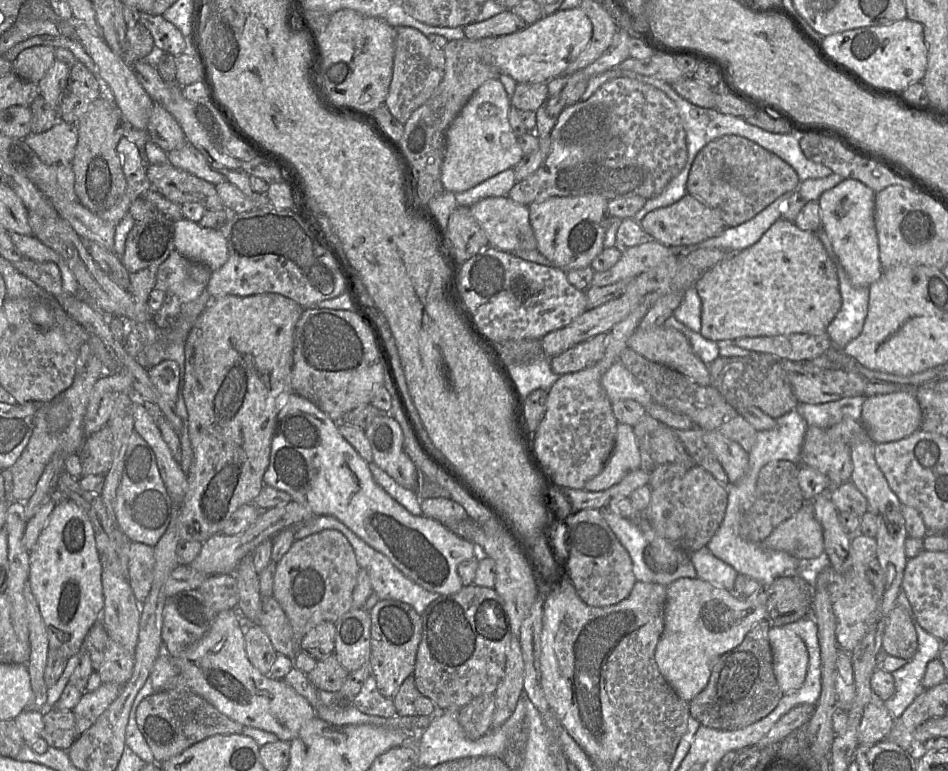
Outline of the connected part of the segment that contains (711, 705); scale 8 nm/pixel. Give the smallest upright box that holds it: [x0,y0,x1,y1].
[689,619,783,730]

